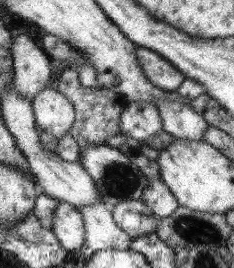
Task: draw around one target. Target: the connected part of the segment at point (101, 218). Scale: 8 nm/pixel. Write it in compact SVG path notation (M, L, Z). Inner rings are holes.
M103 202L86 205L79 211L85 222L85 247L91 247L93 251L130 249L132 238L115 223L112 210Z

